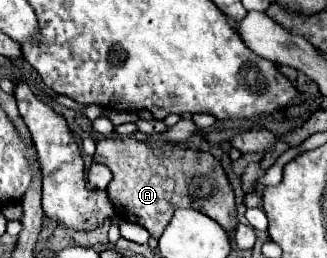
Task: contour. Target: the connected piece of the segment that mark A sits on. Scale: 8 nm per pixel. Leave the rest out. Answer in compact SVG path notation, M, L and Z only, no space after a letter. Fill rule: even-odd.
M102 138L100 142L96 142L96 154L92 160L108 166L112 172L112 180L106 192L114 206L116 216L126 222L144 226L154 238L158 238L164 232L174 210L182 206L208 214L208 218L218 222L228 234L232 234L232 230L238 224L232 186L228 182L228 176L220 160L216 160L210 152L198 152L178 144L150 146L136 138L126 138L126 140ZM196 176L212 178L210 192L206 192L202 186L196 184L196 180L192 180Z

